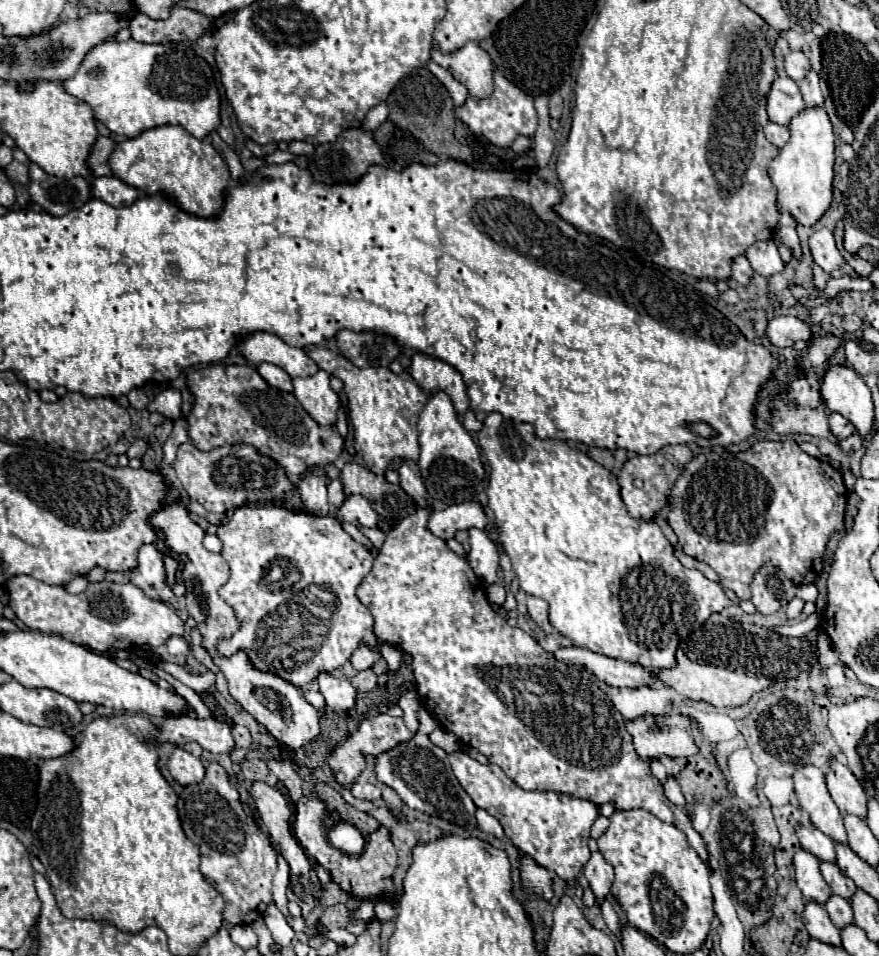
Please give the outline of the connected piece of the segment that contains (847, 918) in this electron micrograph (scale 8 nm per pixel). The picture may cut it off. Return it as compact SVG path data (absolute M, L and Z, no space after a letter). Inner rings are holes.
M832 893L832 895L828 897L828 901L824 903L824 909L828 911L832 923L834 923L836 927L840 927L840 929L846 927L846 925L850 925L850 923L854 921L854 917L852 917L852 907L850 907L848 899L838 897L836 893Z

